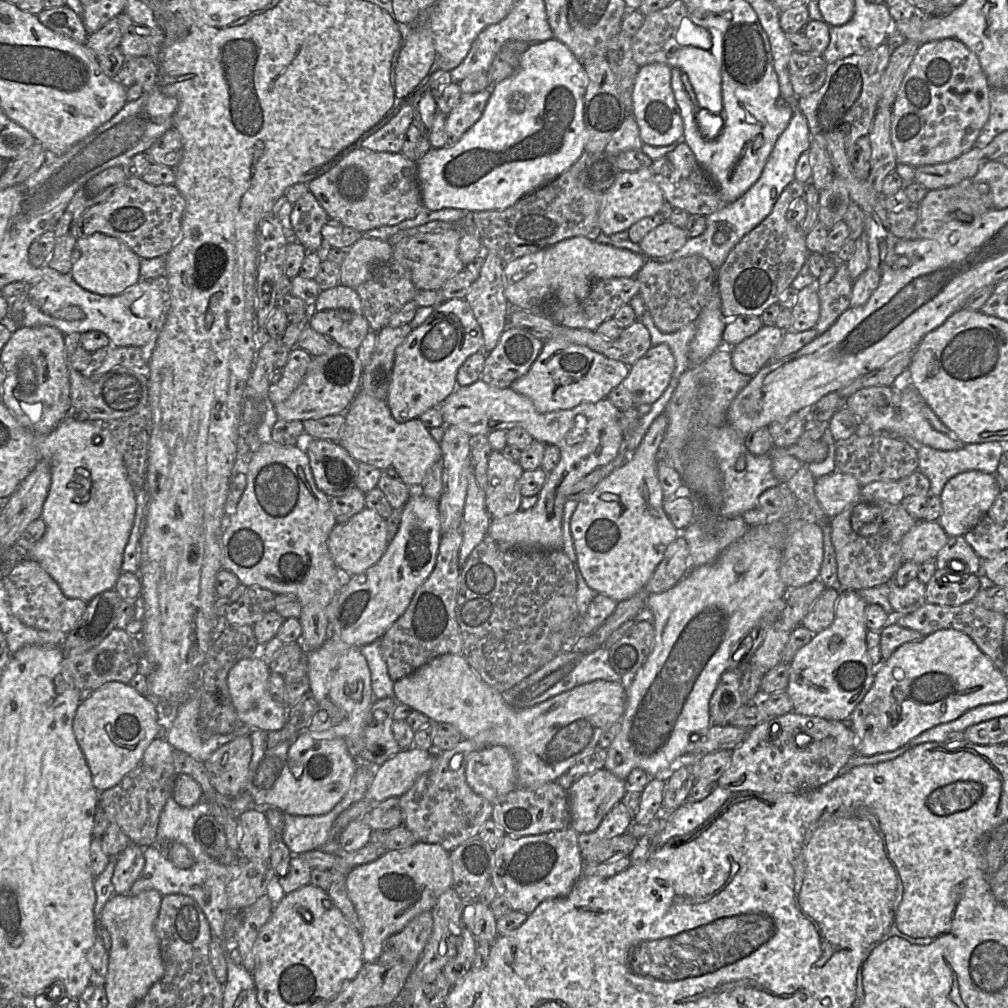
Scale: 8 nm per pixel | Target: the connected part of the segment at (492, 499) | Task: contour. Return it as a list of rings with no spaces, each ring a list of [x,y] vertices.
[[[492,451],[488,461],[488,485],[485,505],[491,519],[501,518],[520,510],[522,495],[518,481],[524,469],[518,462],[506,458],[500,451]]]

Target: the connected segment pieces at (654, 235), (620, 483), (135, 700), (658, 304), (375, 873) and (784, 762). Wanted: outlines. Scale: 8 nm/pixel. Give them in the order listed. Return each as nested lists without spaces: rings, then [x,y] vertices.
[[[669,221],[649,231],[639,245],[646,258],[655,258],[672,254],[681,249],[688,236],[684,228],[677,227]]]
[[[660,414],[646,432],[632,459],[613,471],[578,502],[571,518],[571,533],[578,564],[588,586],[616,602],[642,591],[664,559],[668,547],[681,535],[664,511],[665,496],[658,477],[658,451],[666,435],[668,417]]]
[[[107,682],[80,702],[73,720],[73,732],[90,768],[92,783],[98,792],[114,787],[141,764],[145,750],[158,737],[159,719],[160,707],[153,698],[150,695],[141,695],[129,684],[122,682]]]
[[[699,255],[667,263],[646,260],[635,279],[639,283],[639,294],[656,327],[664,333],[674,333],[695,321],[710,297],[717,292],[716,272],[709,261]]]
[[[417,842],[406,849],[388,850],[375,861],[353,868],[346,878],[346,890],[361,921],[364,963],[378,962],[384,942],[418,914],[431,911],[440,895],[452,886],[449,852],[439,844]]]
[[[791,711],[750,728],[745,740],[731,751],[731,761],[715,785],[731,793],[792,794],[810,791],[837,777],[854,753],[854,734],[842,721],[803,716]]]

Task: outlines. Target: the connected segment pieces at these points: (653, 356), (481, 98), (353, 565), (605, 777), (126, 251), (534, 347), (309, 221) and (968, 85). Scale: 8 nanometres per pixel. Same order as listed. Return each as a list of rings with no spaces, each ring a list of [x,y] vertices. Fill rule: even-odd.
[[[659,344],[630,367],[621,385],[631,393],[636,408],[642,404],[652,405],[670,384],[674,370],[675,358],[670,347]]]
[[[491,88],[472,95],[462,95],[458,105],[446,116],[446,146],[456,144],[481,117],[490,98]]]
[[[364,507],[360,512],[351,516],[343,523],[337,523],[328,536],[328,548],[336,566],[342,569],[345,575],[358,575],[375,565],[384,554],[388,546],[387,523],[375,510]]]
[[[604,768],[573,782],[567,790],[570,827],[578,834],[595,831],[627,789],[626,780]]]
[[[96,232],[79,237],[72,251],[73,279],[85,290],[101,296],[117,296],[140,281],[141,258],[123,241]]]
[[[507,327],[497,345],[486,353],[480,379],[494,387],[510,387],[529,371],[543,345],[544,341],[524,329]]]
[[[311,191],[304,193],[293,205],[291,224],[295,240],[308,252],[323,251],[322,227],[329,216]]]
[[[956,39],[922,44],[905,74],[891,113],[891,142],[897,163],[917,168],[949,162],[974,147],[990,113],[990,86],[975,53]]]

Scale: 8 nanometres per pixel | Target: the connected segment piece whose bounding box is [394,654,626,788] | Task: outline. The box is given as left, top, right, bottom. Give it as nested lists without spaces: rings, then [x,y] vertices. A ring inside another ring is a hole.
[[[443,654],[394,682],[394,699],[425,714],[432,723],[452,724],[465,739],[474,740],[479,749],[496,745],[506,747],[516,762],[517,788],[528,788],[554,782],[599,745],[604,731],[613,723],[620,722],[624,714],[626,688],[620,682],[595,680],[576,686],[533,707],[519,708],[511,705],[502,693],[485,683],[462,654]]]

